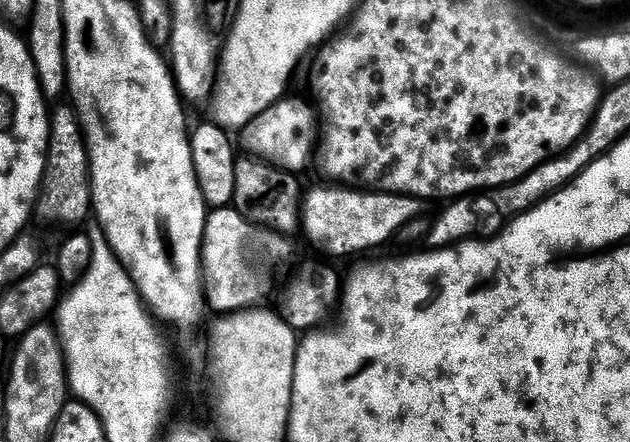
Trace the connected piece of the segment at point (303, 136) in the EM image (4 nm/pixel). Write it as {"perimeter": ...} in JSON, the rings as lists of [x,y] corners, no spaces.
{"perimeter":[[[285,98],[258,114],[258,118],[254,118],[242,130],[244,144],[248,147],[245,149],[251,155],[267,160],[276,168],[300,174],[311,160],[313,163],[314,153],[318,148],[318,112],[309,104],[304,100]]]}

